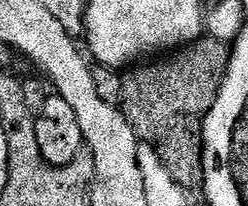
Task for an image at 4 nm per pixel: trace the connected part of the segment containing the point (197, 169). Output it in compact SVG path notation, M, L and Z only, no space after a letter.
M205 34L200 40L192 40L185 47L170 51L164 58L157 58L161 60L154 59L137 66L142 68L129 70L134 72L126 71L123 76L121 113L135 130L138 141L152 146L163 166L167 166L171 178L186 190L200 189L203 184L201 129L205 115L225 81L230 51L226 41Z

